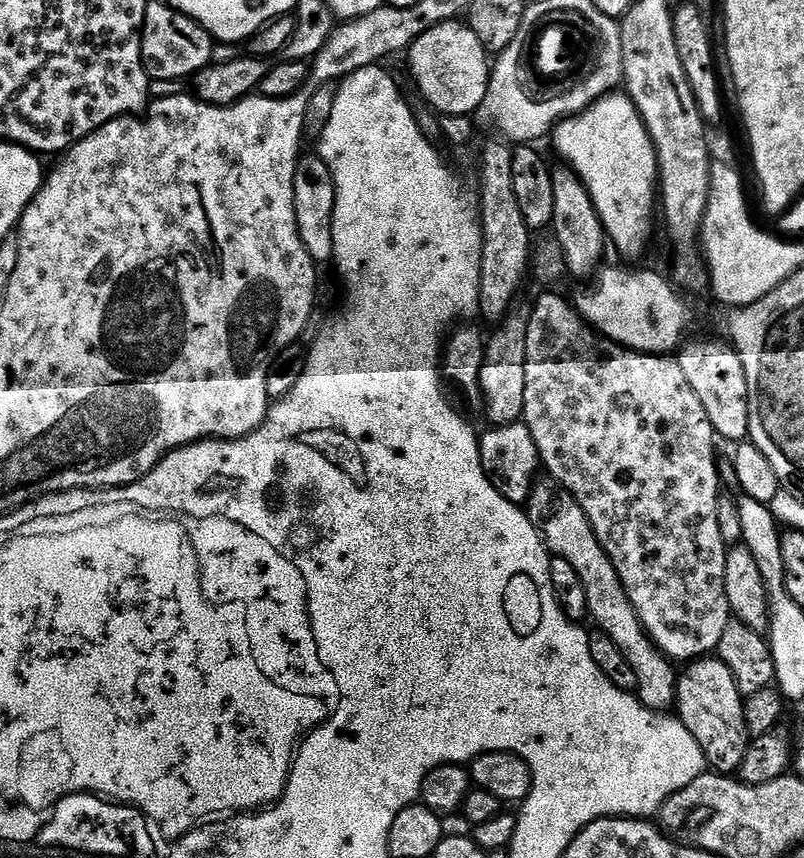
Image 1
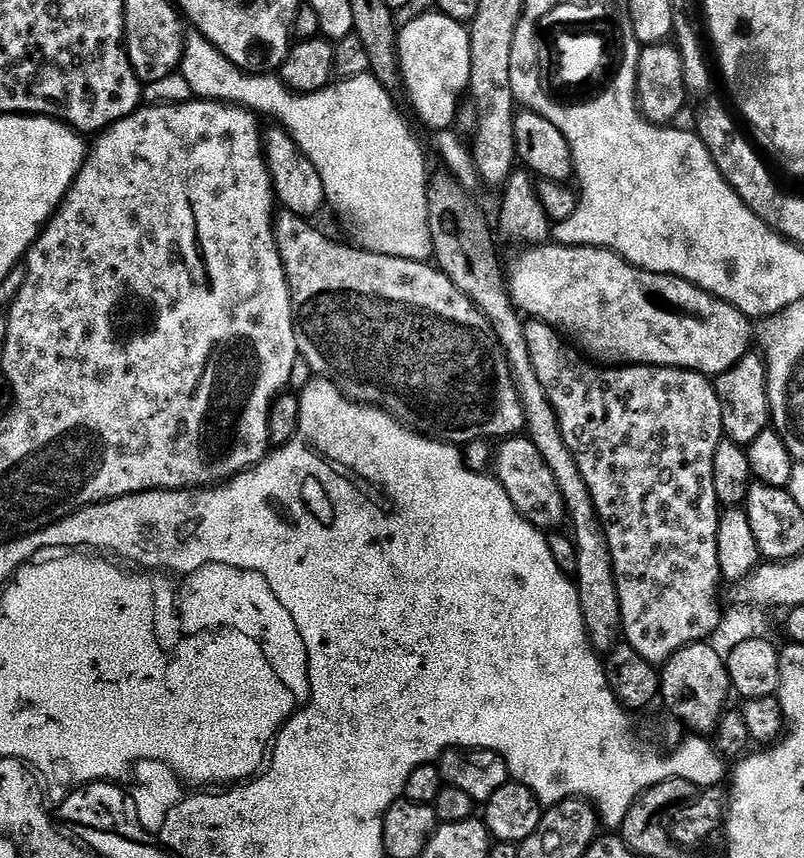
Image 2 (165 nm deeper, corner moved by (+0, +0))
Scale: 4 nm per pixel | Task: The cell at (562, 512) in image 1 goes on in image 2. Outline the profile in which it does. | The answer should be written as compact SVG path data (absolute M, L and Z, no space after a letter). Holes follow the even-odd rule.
M517 434L499 441L500 449L494 452L495 479L506 490L510 502L535 528L541 530L556 530L565 523L568 511L562 498L562 490L558 490L558 482L554 482L554 474L550 474L550 466L546 466L546 458L534 446L527 435ZM552 528L552 529L548 529Z

